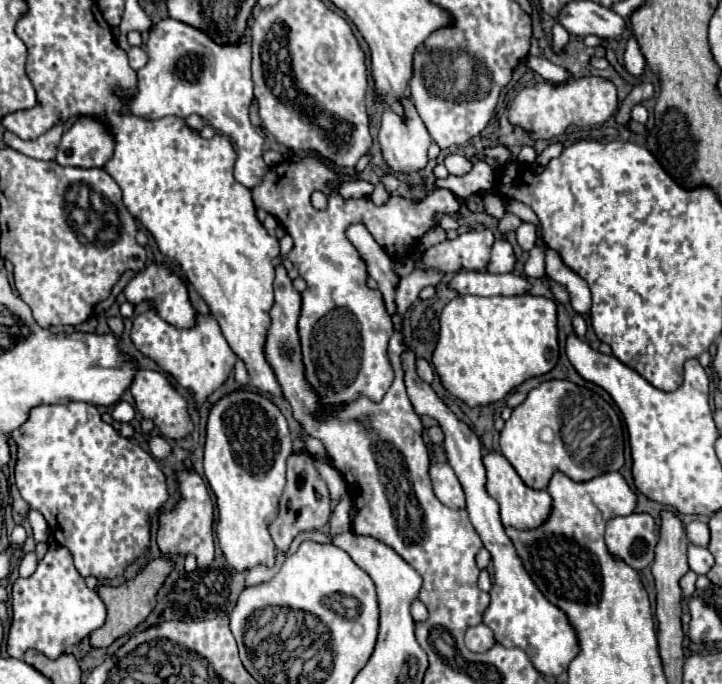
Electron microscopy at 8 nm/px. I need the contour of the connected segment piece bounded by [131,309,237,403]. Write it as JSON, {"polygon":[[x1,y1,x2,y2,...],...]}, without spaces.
{"polygon":[[147,309,145,313,133,319,131,339,143,355,151,357,165,373,171,373,181,387,191,389,197,403,205,401,207,395,211,395,215,389,223,385,223,381,227,379,229,371,237,361,237,355,225,341,217,319,203,313,195,315,193,327,177,329,163,321,155,309]]}

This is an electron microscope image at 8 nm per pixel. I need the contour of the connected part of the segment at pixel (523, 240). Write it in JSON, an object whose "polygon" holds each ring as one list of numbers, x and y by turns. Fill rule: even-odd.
{"polygon":[[521,223,521,227,519,227,515,233,517,233,517,243,519,243,525,251,529,251,529,249,535,245,535,241,537,241,537,233,535,233,533,223]]}

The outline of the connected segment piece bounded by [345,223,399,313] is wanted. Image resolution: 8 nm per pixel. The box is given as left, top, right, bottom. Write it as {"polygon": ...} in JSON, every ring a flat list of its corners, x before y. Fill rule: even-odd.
{"polygon":[[363,223,349,225,345,235,355,245,361,259,365,261,369,277,373,277,377,281,379,291,385,297,387,311,393,313,395,311,395,301,393,301,395,299,395,287,399,283,399,277,395,275,395,271,391,267,391,257,377,245,377,241,373,239,373,235,367,231,367,227]]}

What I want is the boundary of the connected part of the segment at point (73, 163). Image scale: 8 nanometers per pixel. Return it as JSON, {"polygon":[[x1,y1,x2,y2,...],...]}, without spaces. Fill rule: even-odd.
{"polygon":[[81,115,73,127,63,133,57,151,57,163,63,167,103,167,113,155,115,139,107,123,97,117]]}

